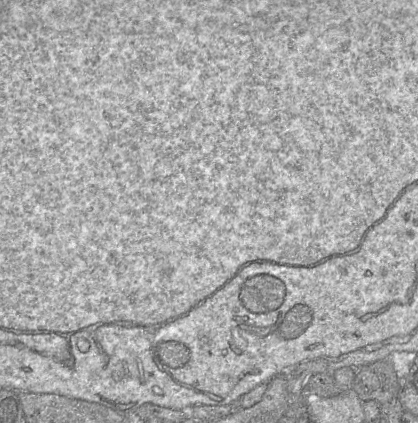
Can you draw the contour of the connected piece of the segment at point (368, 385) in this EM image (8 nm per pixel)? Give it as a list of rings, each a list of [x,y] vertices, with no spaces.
[[[382,359],[357,368],[352,389],[362,401],[387,403],[398,399],[400,379],[390,359]]]

